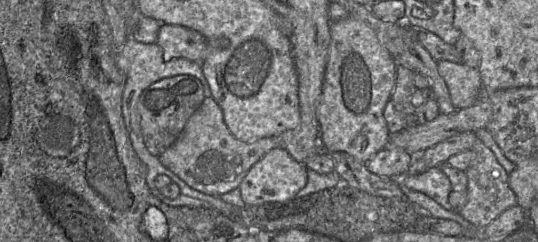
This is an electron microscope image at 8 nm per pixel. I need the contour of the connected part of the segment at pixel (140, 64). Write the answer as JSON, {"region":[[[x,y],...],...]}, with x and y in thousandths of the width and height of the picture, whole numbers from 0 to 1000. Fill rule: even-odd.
{"region":[[[236,157],[234,174],[230,178],[229,198],[223,207],[223,215],[216,231],[216,260],[217,260],[217,277],[221,281],[221,289],[232,314],[232,351],[230,351],[230,372],[229,372],[229,393],[227,393],[229,492],[236,525],[240,566],[242,566],[249,620],[255,632],[255,640],[258,645],[258,653],[262,657],[262,665],[273,690],[271,752],[279,785],[283,789],[283,798],[297,826],[296,814],[301,814],[301,802],[288,773],[286,748],[294,723],[297,719],[309,723],[314,736],[318,736],[322,756],[333,769],[338,806],[372,822],[379,831],[381,839],[387,839],[387,847],[390,847],[392,855],[409,872],[414,888],[422,893],[431,913],[437,913],[441,921],[450,921],[448,860],[414,831],[405,810],[387,806],[387,802],[381,802],[377,793],[372,793],[372,789],[366,789],[355,777],[338,740],[335,740],[320,707],[309,694],[297,669],[296,649],[290,649],[279,636],[266,579],[266,558],[264,558],[262,521],[260,521],[260,467],[255,446],[255,417],[257,417],[260,388],[275,355],[279,355],[281,347],[284,347],[286,339],[301,322],[346,306],[346,310],[357,310],[368,322],[379,355],[381,393],[394,401],[387,343],[377,306],[374,264],[349,248],[346,240],[310,236],[310,227],[305,223],[305,211],[301,207],[301,198],[296,186],[292,186],[290,178],[271,182],[266,174],[257,174],[249,165],[247,157]]]}

